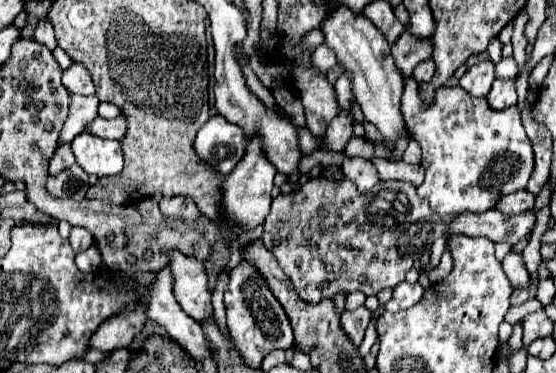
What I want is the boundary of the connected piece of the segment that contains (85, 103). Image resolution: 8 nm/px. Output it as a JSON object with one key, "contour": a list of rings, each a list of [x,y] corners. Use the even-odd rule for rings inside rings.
{"contour":[[[71,96],[69,118],[63,124],[63,134],[59,136],[61,142],[71,142],[77,134],[81,134],[85,126],[99,116],[97,108],[99,100],[95,96]]]}

